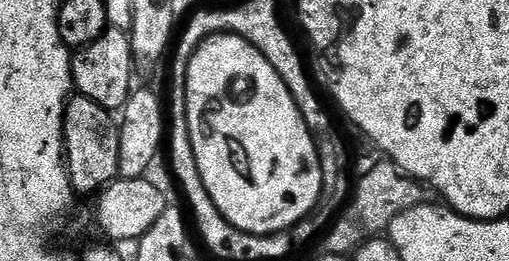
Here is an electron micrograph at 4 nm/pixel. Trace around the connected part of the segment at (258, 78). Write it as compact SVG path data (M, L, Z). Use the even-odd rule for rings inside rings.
M220 32L206 38L197 46L189 60L189 70L186 74L186 118L188 119L188 129L190 130L190 142L194 146L194 154L198 162L198 174L202 174L202 182L206 186L214 206L218 206L221 214L235 228L255 236L273 236L279 232L288 232L295 229L300 221L306 219L316 209L324 189L322 186L320 151L316 148L316 140L310 129L306 126L304 115L300 113L300 108L294 102L286 82L282 82L278 70L274 70L271 59L263 56L260 53L260 49L255 48L246 38L237 36L233 32Z

